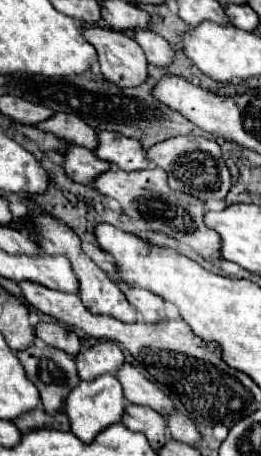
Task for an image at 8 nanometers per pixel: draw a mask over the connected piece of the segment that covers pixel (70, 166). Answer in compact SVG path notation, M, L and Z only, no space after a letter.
M68 145L66 153L64 153L64 161L62 167L66 171L66 175L76 181L76 183L88 183L98 177L100 173L108 171L112 167L112 163L108 161L100 161L92 151L88 151L86 147L78 147L78 145Z

